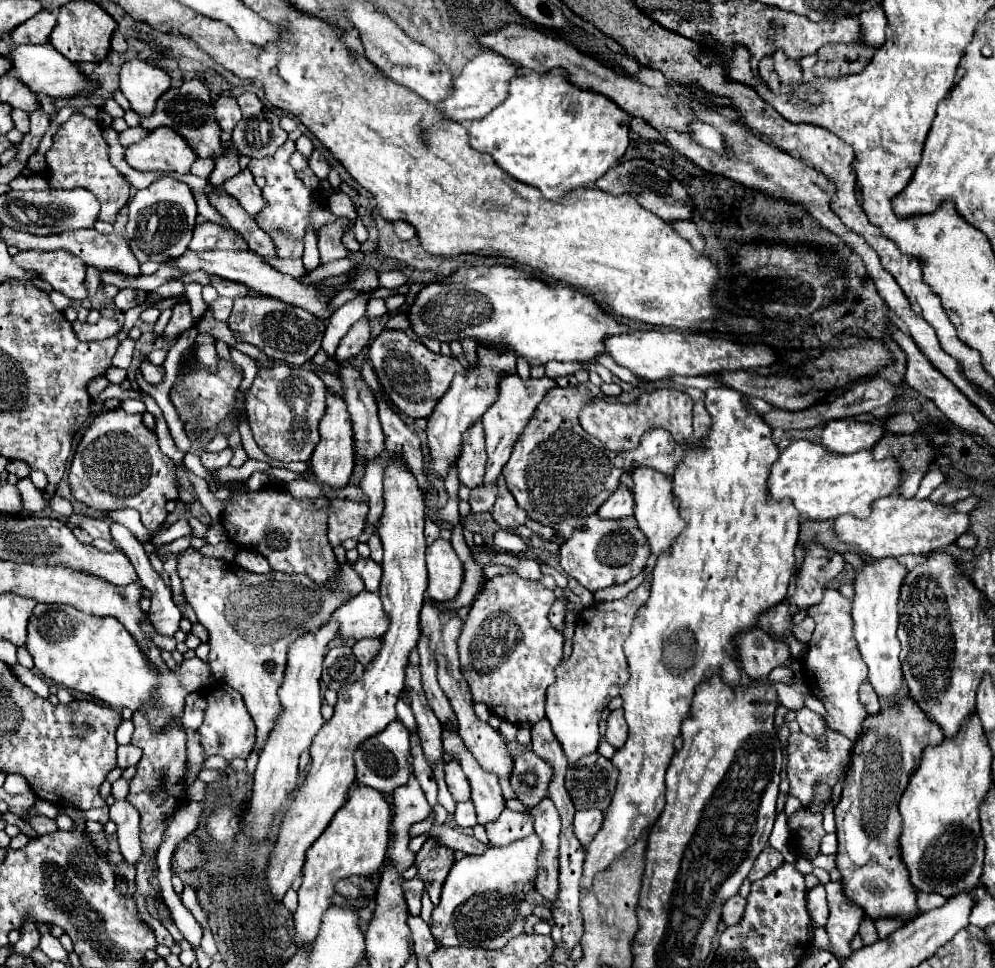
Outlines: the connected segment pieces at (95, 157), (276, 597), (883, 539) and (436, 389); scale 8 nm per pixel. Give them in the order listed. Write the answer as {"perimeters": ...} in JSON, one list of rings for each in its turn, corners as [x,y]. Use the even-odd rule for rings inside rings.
{"perimeters":[[[[70,117],[54,135],[54,145],[46,151],[48,161],[48,181],[50,187],[84,187],[96,195],[102,205],[100,221],[114,223],[116,213],[128,203],[130,199],[130,183],[124,175],[110,163],[108,159],[108,145],[102,139],[100,123],[88,117]]],[[[192,547],[180,555],[178,575],[186,601],[210,633],[210,669],[216,681],[242,693],[256,723],[256,749],[262,749],[266,735],[274,727],[276,715],[282,711],[276,689],[278,683],[282,683],[286,669],[288,645],[300,635],[316,631],[344,599],[358,595],[364,589],[362,579],[352,567],[342,565],[332,589],[326,589],[306,575],[286,575],[280,571],[256,575],[236,567],[234,561],[228,563],[214,557],[202,557]]],[[[902,495],[880,497],[872,505],[872,515],[858,519],[854,515],[840,515],[836,519],[838,537],[860,555],[872,559],[902,557],[902,555],[926,555],[954,543],[962,533],[970,529],[970,517],[954,511],[952,505],[936,505],[928,499],[904,499]]],[[[384,329],[370,345],[370,363],[392,403],[410,419],[428,417],[438,399],[448,391],[452,377],[462,373],[464,367],[456,357],[446,357],[426,349],[416,337],[406,331]]]]}

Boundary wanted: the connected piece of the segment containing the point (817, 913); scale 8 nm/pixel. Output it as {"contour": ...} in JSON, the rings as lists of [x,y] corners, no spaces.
{"contour":[[[822,883],[808,891],[806,903],[808,903],[810,917],[818,925],[826,925],[826,921],[828,921],[828,903],[826,903],[826,891],[824,891],[824,885]]]}

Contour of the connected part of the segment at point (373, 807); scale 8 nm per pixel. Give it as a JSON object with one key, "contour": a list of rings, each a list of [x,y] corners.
{"contour":[[[362,785],[348,789],[348,797],[342,809],[336,811],[326,831],[306,851],[302,885],[298,889],[298,909],[294,913],[296,935],[302,939],[304,947],[308,947],[318,935],[322,915],[334,895],[334,883],[342,877],[368,877],[380,871],[390,841],[390,823],[390,803],[380,791]]]}

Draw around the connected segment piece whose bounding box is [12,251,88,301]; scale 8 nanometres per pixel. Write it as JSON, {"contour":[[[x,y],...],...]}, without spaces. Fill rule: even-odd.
{"contour":[[[18,251],[14,263],[26,271],[36,271],[56,291],[80,301],[86,291],[86,265],[66,251]]]}

